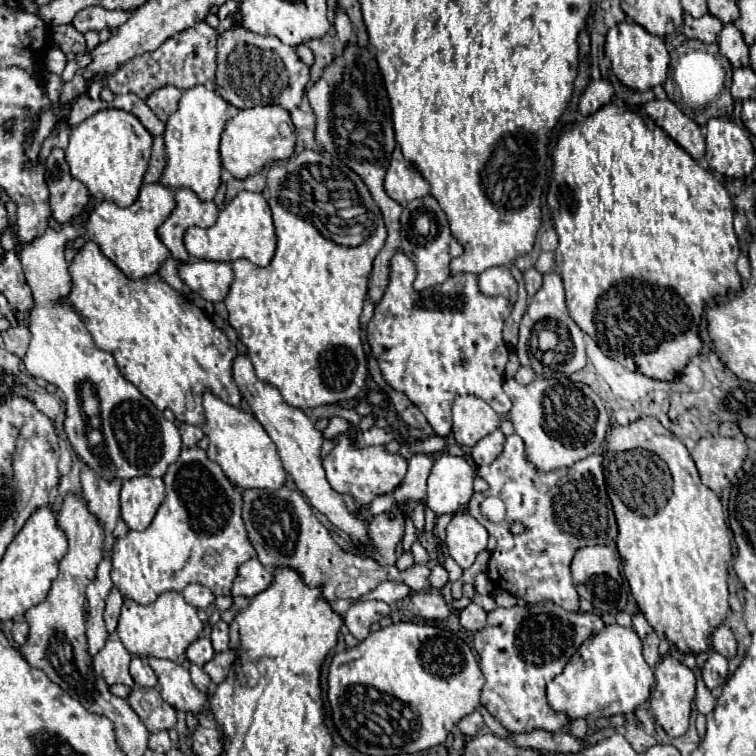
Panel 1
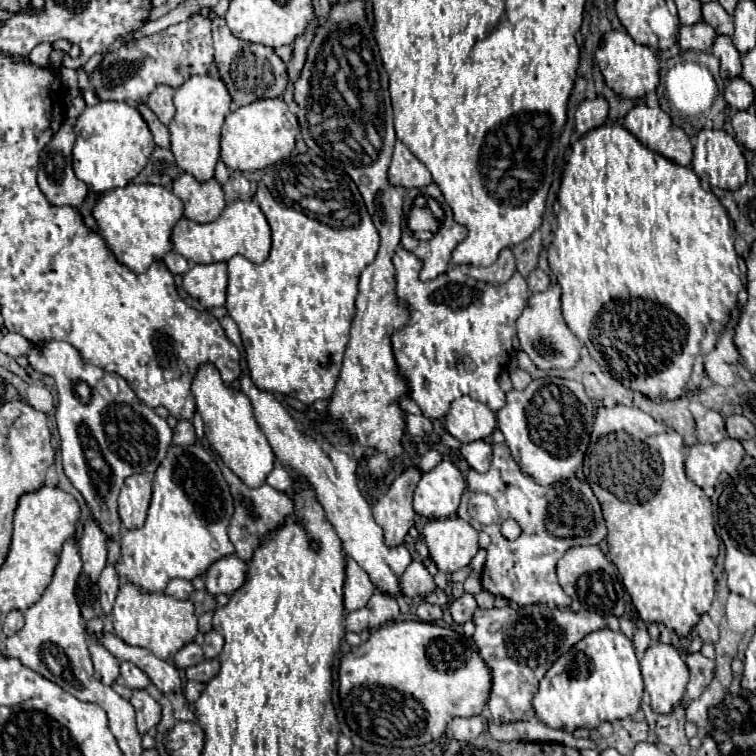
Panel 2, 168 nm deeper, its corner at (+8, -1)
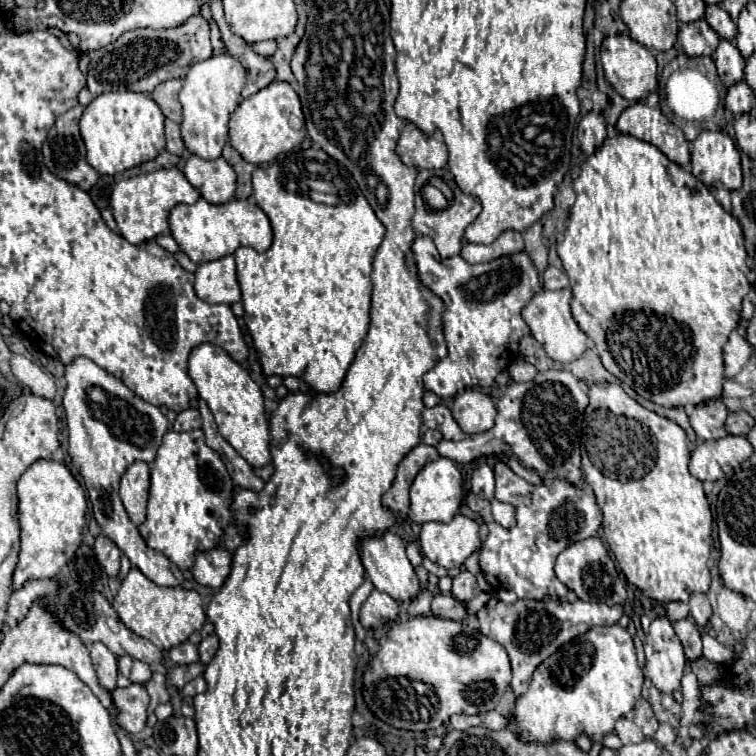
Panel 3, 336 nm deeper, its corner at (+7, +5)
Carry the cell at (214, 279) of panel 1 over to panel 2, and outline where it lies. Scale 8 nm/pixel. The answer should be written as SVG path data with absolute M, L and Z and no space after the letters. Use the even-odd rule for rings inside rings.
M226 262L196 264L182 276L182 288L206 308L224 306L226 284L228 284Z

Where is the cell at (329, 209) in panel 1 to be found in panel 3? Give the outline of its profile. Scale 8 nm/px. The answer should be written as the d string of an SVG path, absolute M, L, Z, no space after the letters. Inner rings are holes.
M311 146L307 150L297 150L297 152L289 152L289 154L281 154L277 160L273 160L271 164L265 166L257 166L255 172L251 174L253 178L253 196L257 200L257 206L267 214L267 218L271 220L273 226L273 244L267 252L259 254L253 248L239 248L235 252L235 262L237 262L237 278L239 278L239 286L241 286L241 294L243 294L243 306L245 306L245 324L253 336L253 344L259 356L259 362L263 366L263 374L265 376L297 376L303 378L307 382L307 386L315 392L335 392L343 378L345 372L349 368L349 364L355 358L355 352L359 350L367 330L369 330L369 312L371 312L371 262L375 256L377 246L381 244L383 236L385 236L385 226L381 224L381 220L375 216L373 208L369 206L369 202L365 200L365 196L361 194L357 182L353 180L353 176L341 166L337 164L329 154L325 154L319 146ZM315 182L323 182L323 192L333 192L333 196L337 196L341 202L339 204L321 204L311 200L309 192L313 190L311 186L315 186Z

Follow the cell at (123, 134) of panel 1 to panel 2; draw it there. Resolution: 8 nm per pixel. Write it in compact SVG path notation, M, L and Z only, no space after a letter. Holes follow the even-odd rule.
M98 102L96 106L88 106L74 124L74 134L76 134L76 142L72 148L72 168L78 180L82 180L88 188L92 188L94 192L108 192L114 188L124 188L126 184L132 182L132 178L138 176L138 172L146 166L152 150L154 150L154 142L152 142L152 134L146 126L146 122L142 120L140 112L128 104L128 102Z

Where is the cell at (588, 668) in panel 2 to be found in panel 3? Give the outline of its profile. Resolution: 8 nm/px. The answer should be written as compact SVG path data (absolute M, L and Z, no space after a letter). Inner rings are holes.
M619 624L597 626L563 644L535 668L527 692L515 698L511 726L523 742L575 742L581 734L591 742L601 742L613 732L615 722L633 710L643 680L631 634Z

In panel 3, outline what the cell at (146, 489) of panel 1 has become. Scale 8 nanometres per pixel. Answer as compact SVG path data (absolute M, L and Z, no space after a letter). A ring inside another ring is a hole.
M135 462L121 476L121 500L133 524L145 522L149 498L149 464Z

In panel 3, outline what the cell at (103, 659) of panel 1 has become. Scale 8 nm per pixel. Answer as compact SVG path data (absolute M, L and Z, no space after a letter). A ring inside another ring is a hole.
M101 642L91 644L89 654L91 654L93 668L97 672L101 688L113 690L115 688L115 678L117 678L117 656L113 652L109 652L109 648Z

